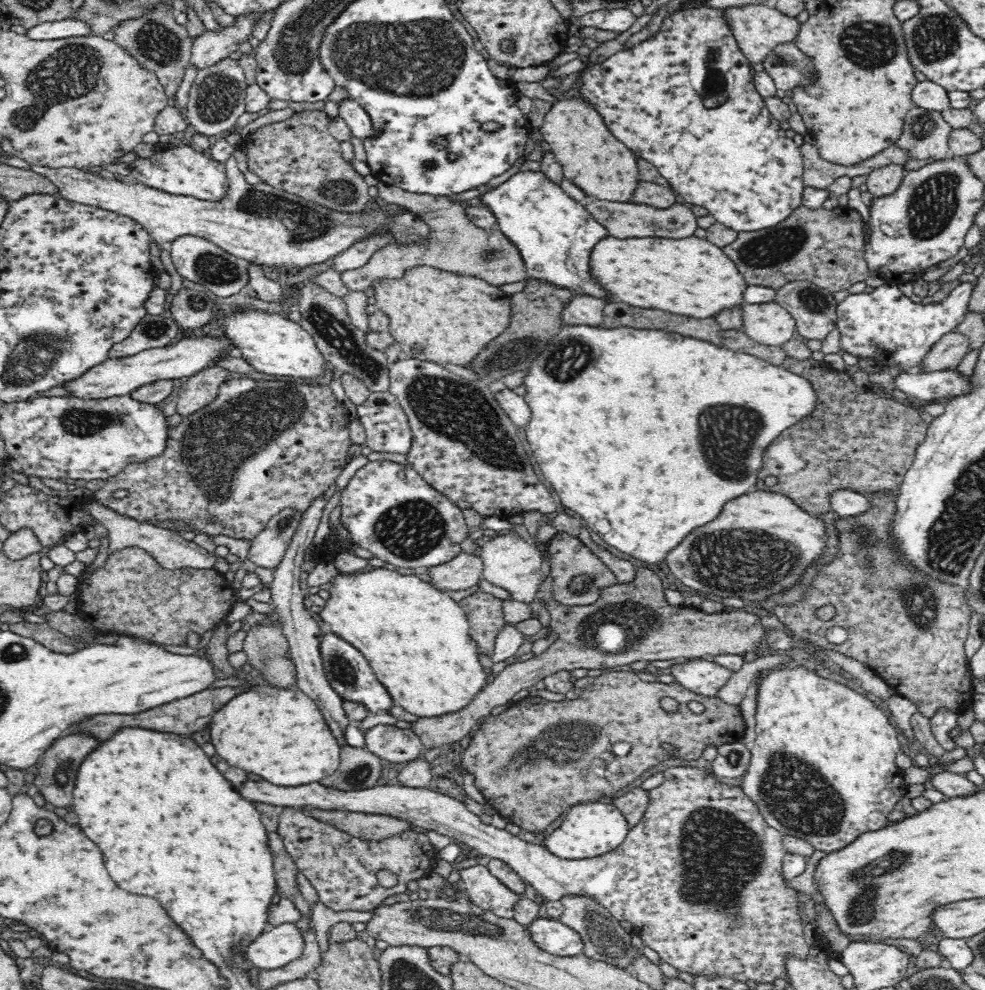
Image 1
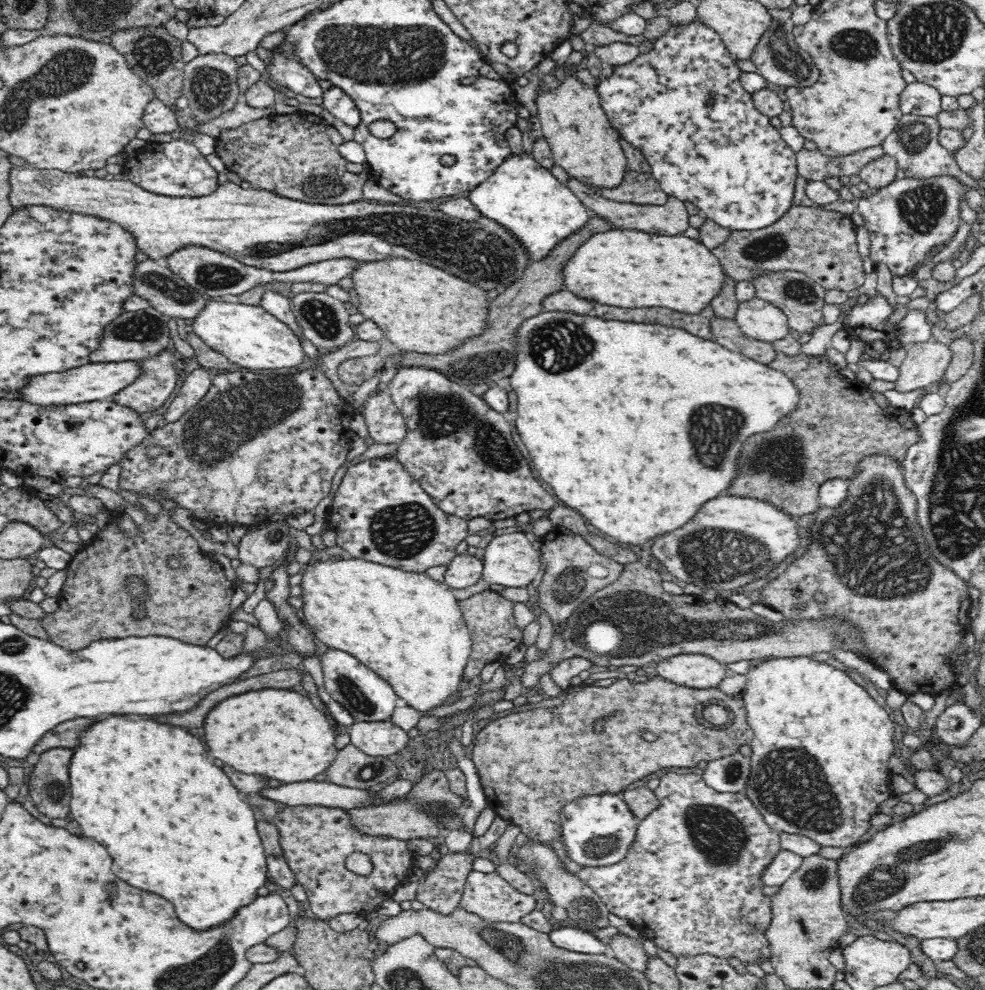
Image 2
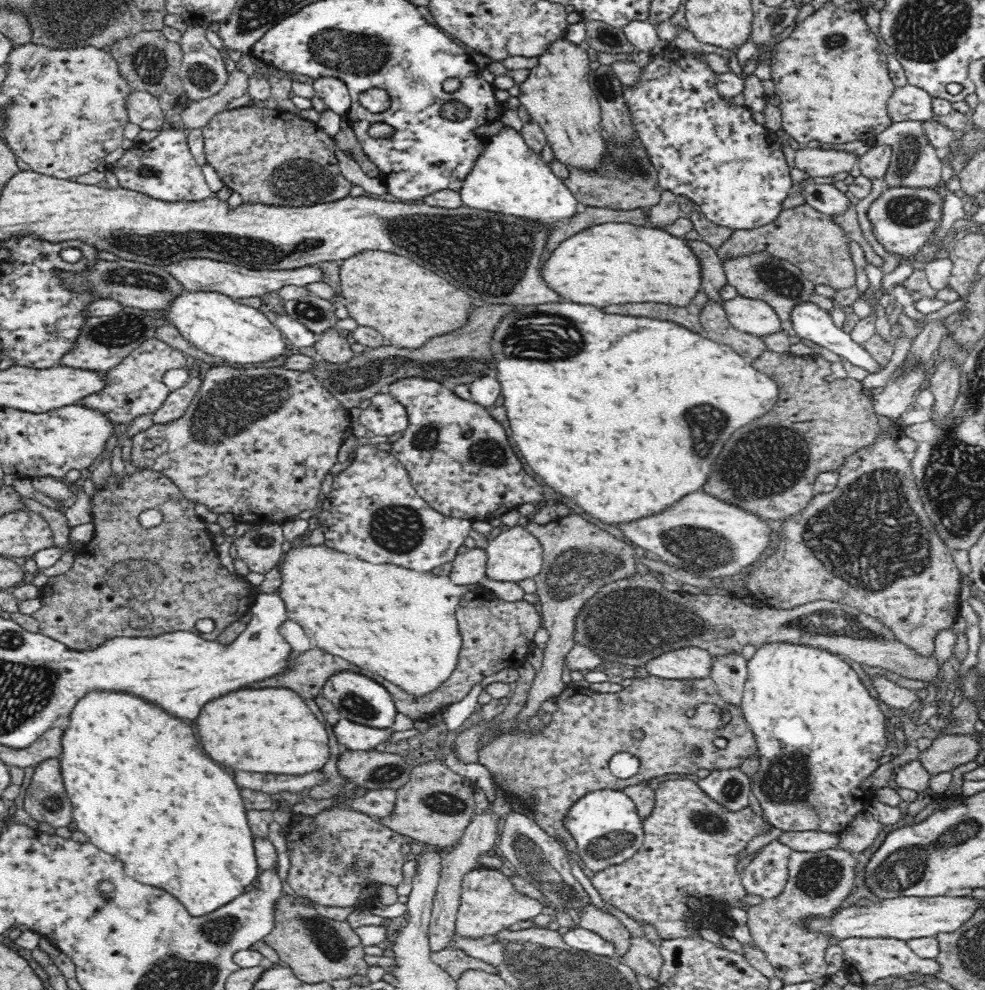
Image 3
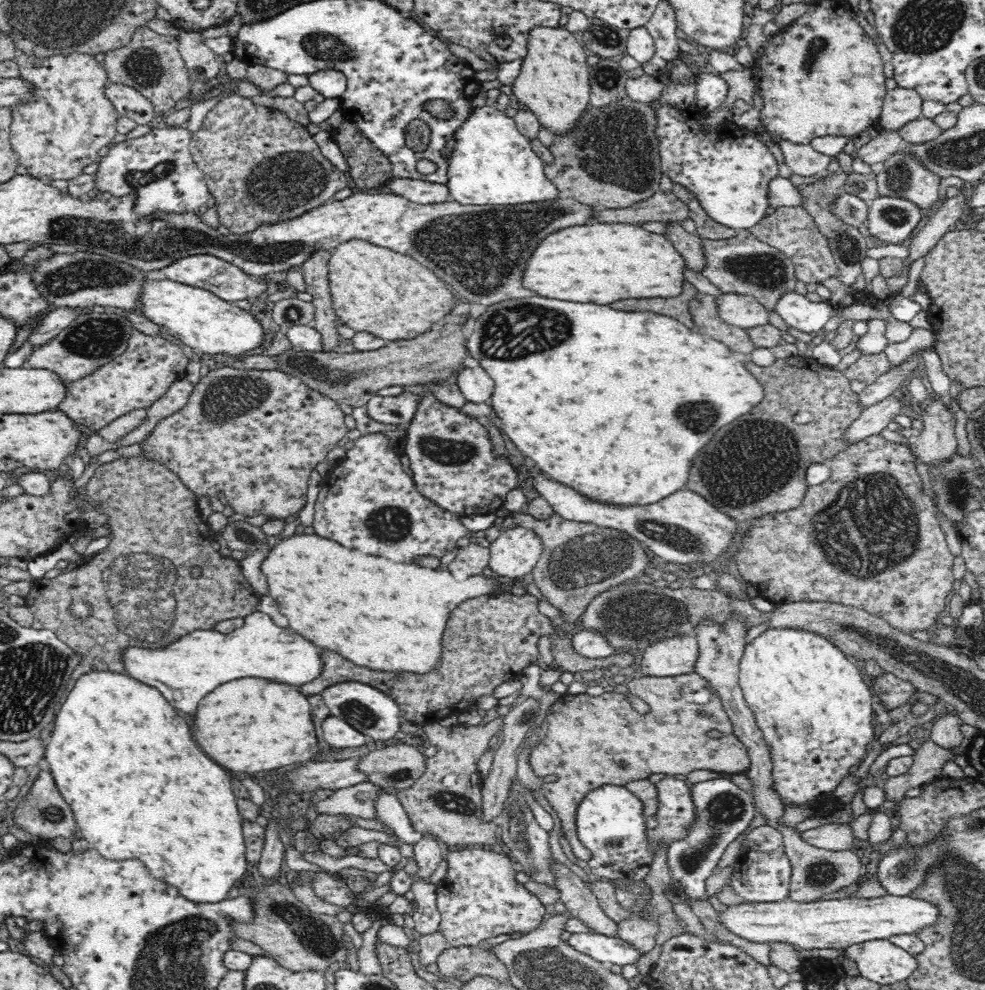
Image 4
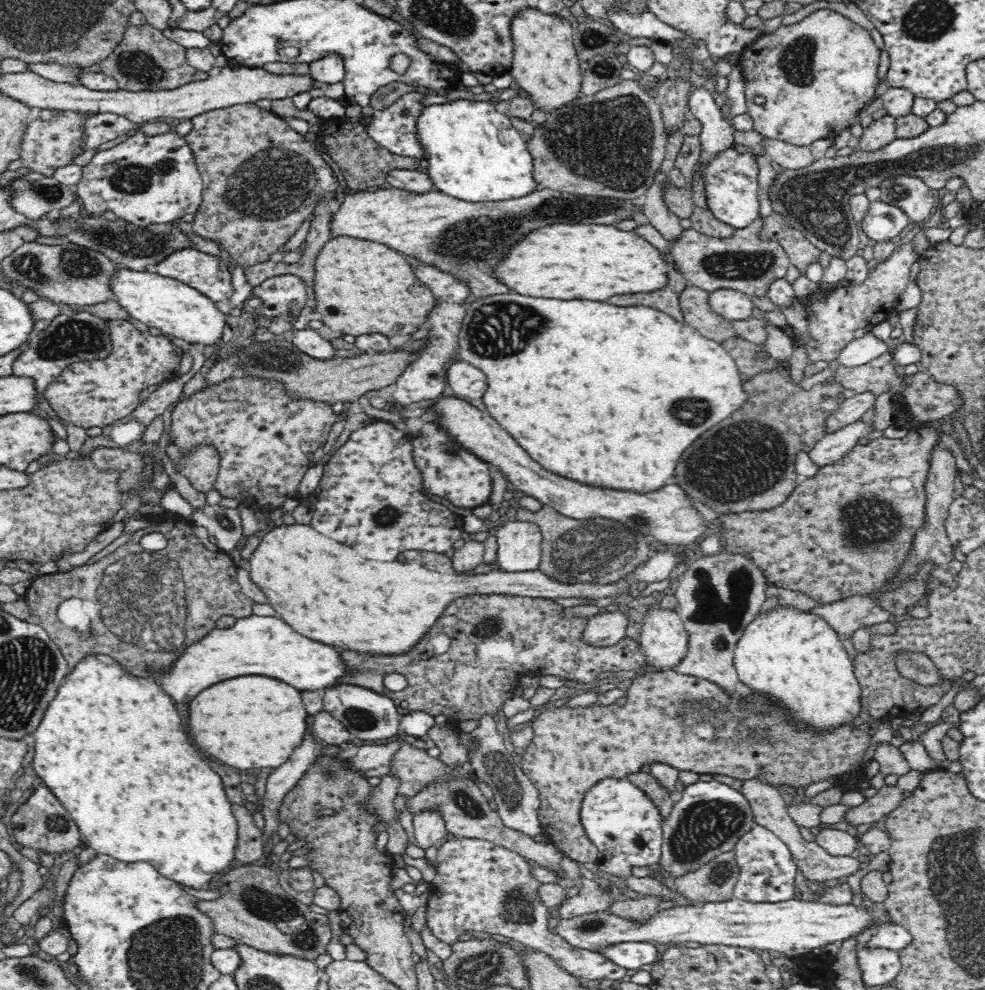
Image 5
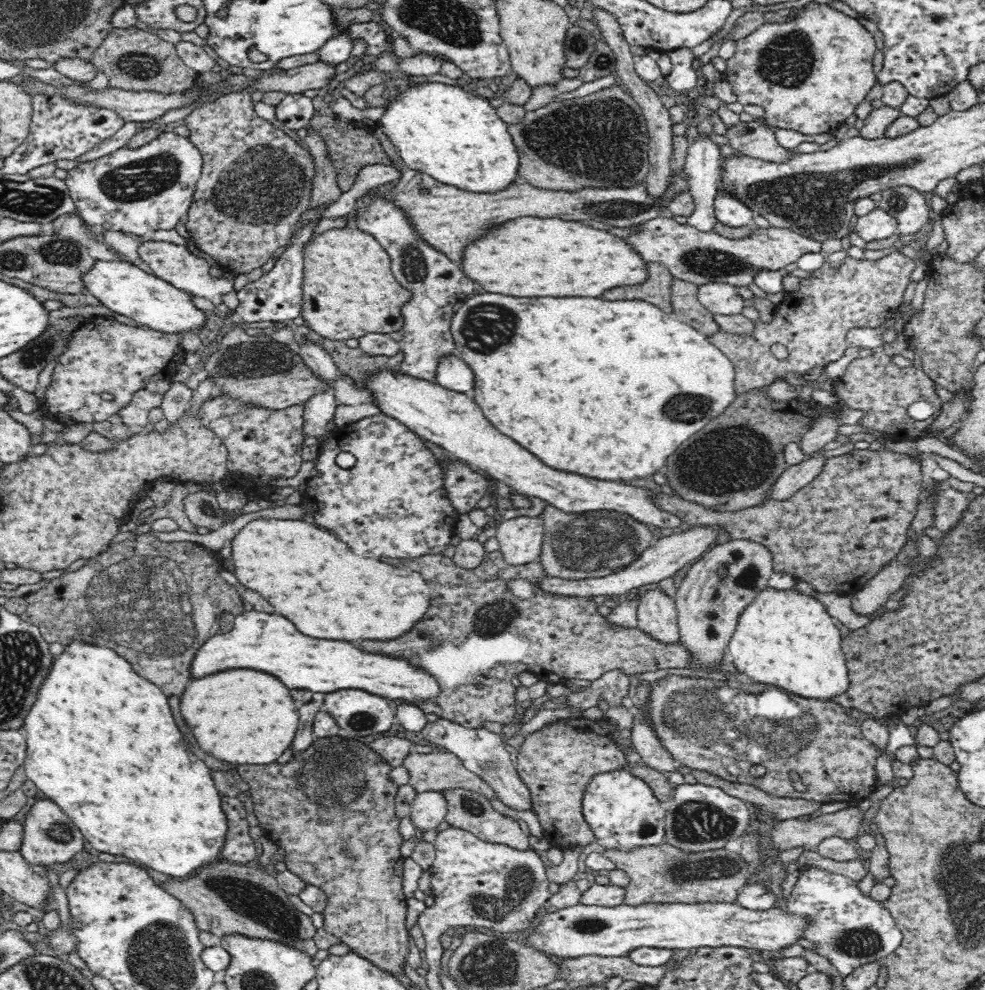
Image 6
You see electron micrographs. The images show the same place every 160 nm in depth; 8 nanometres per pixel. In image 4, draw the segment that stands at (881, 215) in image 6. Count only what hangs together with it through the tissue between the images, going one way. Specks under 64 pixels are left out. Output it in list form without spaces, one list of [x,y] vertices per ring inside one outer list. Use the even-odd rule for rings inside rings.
[[[884,196],[869,202],[867,227],[878,240],[898,244],[912,234],[924,216],[925,213],[908,200]]]

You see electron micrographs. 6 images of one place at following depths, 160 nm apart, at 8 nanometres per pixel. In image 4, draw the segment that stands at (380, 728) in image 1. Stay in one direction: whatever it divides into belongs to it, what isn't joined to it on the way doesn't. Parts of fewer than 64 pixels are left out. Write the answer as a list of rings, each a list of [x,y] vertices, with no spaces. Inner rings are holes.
[[[328,715],[322,720],[322,738],[334,749],[347,750],[354,746],[363,746],[367,744],[366,735],[352,728],[345,720]]]

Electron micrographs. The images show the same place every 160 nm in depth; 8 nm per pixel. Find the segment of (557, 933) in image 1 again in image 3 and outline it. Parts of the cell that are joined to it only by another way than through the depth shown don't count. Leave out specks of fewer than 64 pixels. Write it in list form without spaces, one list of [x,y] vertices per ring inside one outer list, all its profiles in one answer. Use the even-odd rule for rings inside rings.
[[[579,926],[563,931],[562,935],[564,942],[572,948],[613,959],[619,956],[615,944],[604,940],[604,938],[591,930],[586,930]]]

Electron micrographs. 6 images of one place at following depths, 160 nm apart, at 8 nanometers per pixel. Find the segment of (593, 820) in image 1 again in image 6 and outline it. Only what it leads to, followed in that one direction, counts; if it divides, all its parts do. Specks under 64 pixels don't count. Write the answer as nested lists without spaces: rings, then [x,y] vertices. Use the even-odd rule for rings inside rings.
[[[622,770],[595,774],[583,794],[583,815],[598,844],[604,848],[632,850],[636,846],[656,846],[665,835],[665,807],[650,785],[635,774]]]

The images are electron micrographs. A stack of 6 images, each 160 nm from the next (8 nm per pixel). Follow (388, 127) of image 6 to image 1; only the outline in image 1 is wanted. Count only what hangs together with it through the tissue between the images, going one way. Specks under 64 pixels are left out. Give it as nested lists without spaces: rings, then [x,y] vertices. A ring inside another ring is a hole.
[[[518,171],[502,184],[484,191],[480,201],[496,217],[500,232],[517,247],[522,260],[528,268],[529,278],[551,282],[564,288],[578,288],[584,294],[608,300],[604,290],[594,282],[590,275],[590,252],[599,240],[606,238],[609,232],[588,211],[583,203],[576,202],[566,194],[559,184],[552,182],[542,171]]]

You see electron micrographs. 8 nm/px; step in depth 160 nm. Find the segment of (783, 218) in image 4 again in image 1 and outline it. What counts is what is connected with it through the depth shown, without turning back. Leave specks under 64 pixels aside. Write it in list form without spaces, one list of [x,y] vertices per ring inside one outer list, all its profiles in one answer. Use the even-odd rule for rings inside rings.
[[[800,206],[796,208],[786,220],[776,226],[755,230],[752,232],[738,232],[736,240],[722,248],[728,258],[736,264],[744,280],[749,285],[780,288],[790,280],[808,280],[829,290],[831,293],[849,289],[856,282],[865,282],[871,270],[865,259],[864,223],[856,210],[838,206],[832,210],[824,208],[808,209]]]

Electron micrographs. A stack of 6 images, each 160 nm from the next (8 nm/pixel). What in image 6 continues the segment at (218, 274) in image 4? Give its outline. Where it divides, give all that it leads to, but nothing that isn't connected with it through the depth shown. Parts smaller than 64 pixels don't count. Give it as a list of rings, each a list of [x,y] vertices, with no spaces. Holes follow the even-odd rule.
[[[147,240],[141,242],[136,251],[140,255],[140,260],[146,263],[147,270],[151,271],[152,274],[164,279],[168,283],[172,283],[172,286],[186,293],[208,298],[214,308],[222,303],[222,294],[228,294],[228,292],[235,290],[233,279],[227,279],[223,276],[212,278],[208,274],[211,264],[205,258],[192,254],[186,245],[167,241]]]

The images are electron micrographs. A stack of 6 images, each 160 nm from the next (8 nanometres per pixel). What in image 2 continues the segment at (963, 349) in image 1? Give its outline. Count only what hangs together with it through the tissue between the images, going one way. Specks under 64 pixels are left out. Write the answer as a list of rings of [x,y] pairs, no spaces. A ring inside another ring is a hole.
[[[932,339],[906,346],[904,360],[898,366],[898,380],[894,390],[902,393],[926,388],[932,382],[942,379],[950,362],[950,347]]]

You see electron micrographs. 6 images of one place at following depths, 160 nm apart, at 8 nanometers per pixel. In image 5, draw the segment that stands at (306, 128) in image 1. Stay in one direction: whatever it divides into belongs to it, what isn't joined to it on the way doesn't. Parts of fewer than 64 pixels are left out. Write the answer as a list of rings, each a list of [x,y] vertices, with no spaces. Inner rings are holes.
[[[254,103],[210,110],[192,117],[190,122],[192,131],[183,138],[194,153],[204,185],[202,203],[191,222],[193,231],[226,250],[239,266],[272,260],[271,256],[312,215],[316,204],[338,188],[334,172],[316,149],[278,115],[258,108]]]

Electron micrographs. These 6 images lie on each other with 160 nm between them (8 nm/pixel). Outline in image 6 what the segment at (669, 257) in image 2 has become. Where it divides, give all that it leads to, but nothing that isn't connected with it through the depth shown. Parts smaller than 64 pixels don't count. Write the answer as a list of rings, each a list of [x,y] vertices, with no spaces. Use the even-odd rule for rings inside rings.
[[[539,216],[518,217],[508,220],[502,226],[492,226],[488,234],[472,242],[464,250],[462,270],[468,278],[478,282],[486,292],[508,294],[516,298],[530,296],[594,296],[598,298],[604,290],[616,286],[640,284],[646,280],[645,260],[630,248],[626,241],[604,230],[596,230],[580,222],[564,222],[558,218],[540,218]]]

